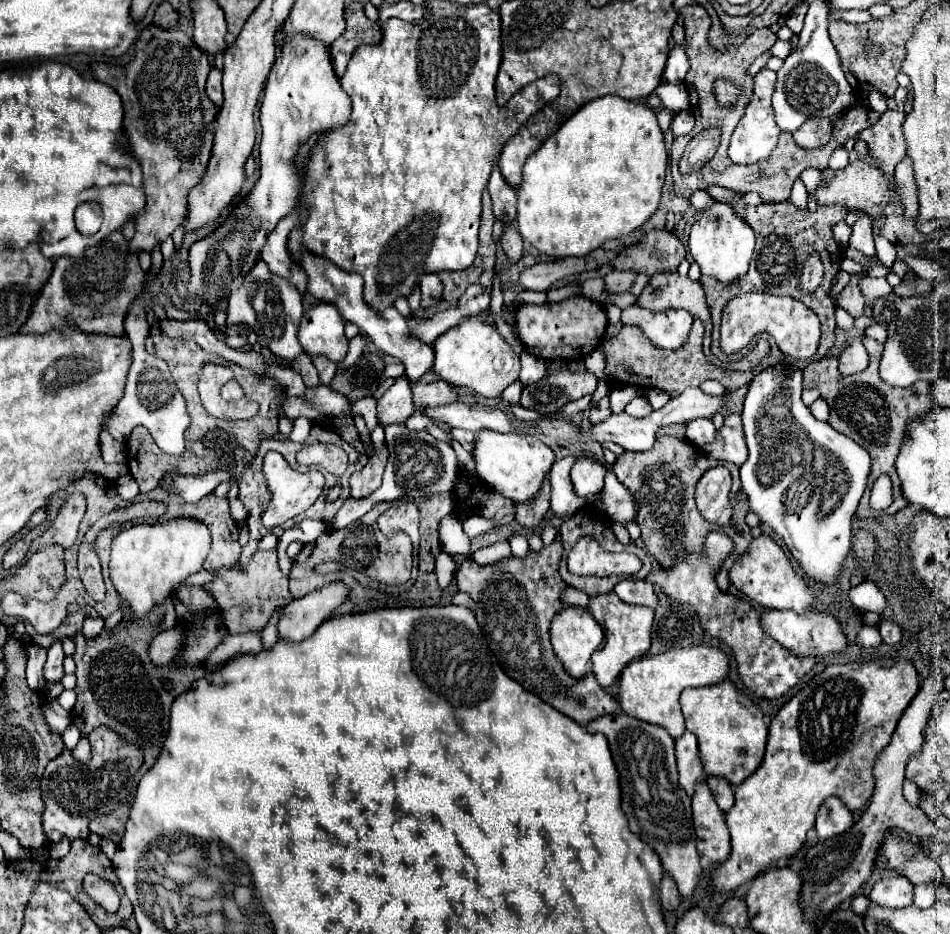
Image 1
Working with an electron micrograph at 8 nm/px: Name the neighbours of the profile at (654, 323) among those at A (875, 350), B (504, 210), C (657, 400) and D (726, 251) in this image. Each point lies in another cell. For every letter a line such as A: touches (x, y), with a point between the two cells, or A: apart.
A: apart
B: apart
C: apart
D: apart

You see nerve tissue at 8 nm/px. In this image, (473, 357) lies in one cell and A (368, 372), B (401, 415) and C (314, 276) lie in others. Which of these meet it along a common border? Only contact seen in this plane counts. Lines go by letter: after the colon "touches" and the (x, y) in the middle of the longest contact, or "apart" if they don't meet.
A: apart
B: apart
C: touches (433, 357)

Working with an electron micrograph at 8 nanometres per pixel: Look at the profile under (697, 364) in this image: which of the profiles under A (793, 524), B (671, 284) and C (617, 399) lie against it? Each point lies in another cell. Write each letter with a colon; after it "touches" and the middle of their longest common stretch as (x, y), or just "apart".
A: touches (751, 378)
B: touches (702, 345)
C: touches (630, 385)

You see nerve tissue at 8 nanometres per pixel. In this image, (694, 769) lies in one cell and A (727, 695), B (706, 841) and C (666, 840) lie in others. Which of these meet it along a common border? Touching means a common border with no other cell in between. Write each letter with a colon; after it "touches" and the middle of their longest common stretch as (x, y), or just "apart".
A: touches (698, 751)
B: touches (695, 784)
C: touches (677, 772)

